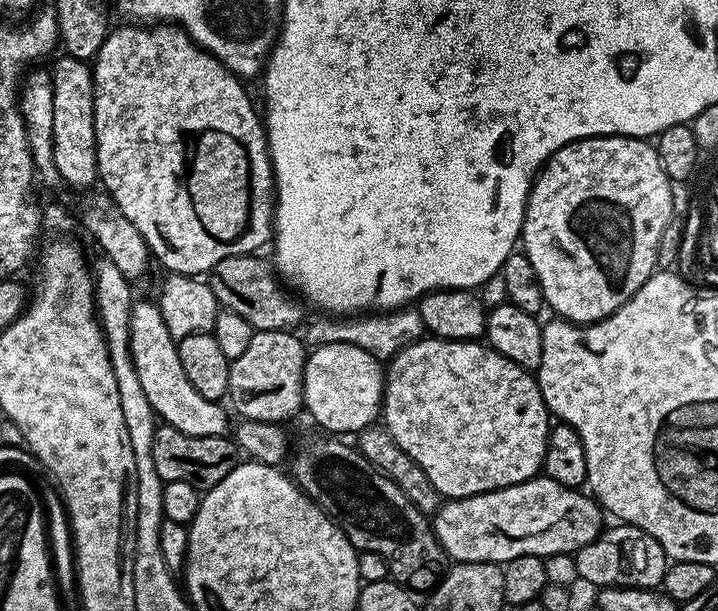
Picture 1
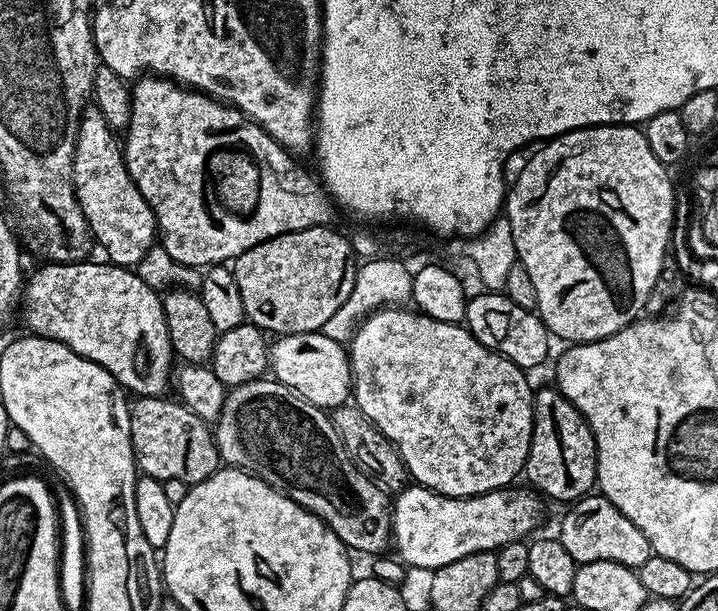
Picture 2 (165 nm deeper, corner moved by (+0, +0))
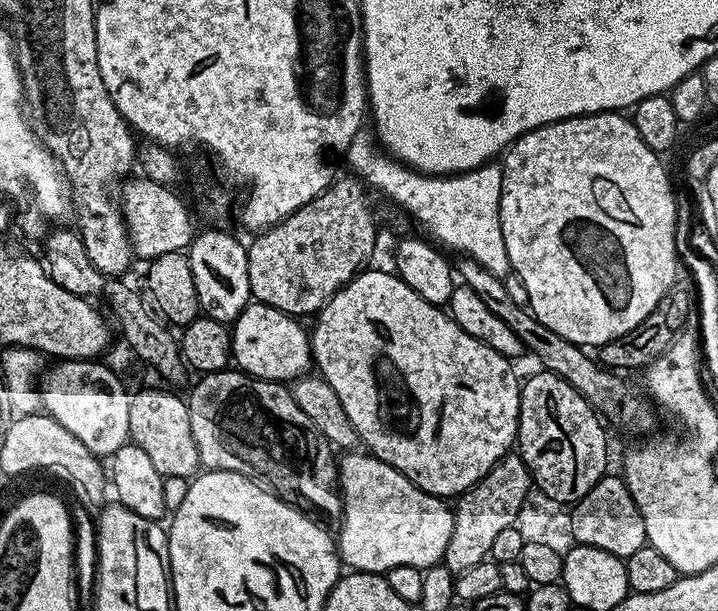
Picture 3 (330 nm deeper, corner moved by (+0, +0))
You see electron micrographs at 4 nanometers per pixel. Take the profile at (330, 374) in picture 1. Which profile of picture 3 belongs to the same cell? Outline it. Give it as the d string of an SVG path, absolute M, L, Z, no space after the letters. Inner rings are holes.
M249 303L230 328L235 367L259 380L292 382L305 375L313 363L312 346L309 333L300 324L303 323L295 316L288 316L265 304Z

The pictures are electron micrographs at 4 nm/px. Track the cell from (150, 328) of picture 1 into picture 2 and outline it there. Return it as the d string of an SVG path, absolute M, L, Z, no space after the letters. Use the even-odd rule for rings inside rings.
M89 258L78 260L75 264L48 262L33 276L31 273L22 288L24 324L28 327L25 329L70 346L74 354L105 368L129 393L136 396L164 396L174 372L174 353L170 346L170 334L166 330L161 293L148 286L136 270L119 268L117 264L107 262L95 264L94 261Z

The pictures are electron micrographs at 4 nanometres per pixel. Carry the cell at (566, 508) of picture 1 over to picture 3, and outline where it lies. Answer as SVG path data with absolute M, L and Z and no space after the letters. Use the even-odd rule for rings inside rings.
M348 450L341 456L344 456L342 458L339 457L338 460L338 483L342 497L342 515L338 521L338 527L340 527L340 536L338 532L338 551L341 561L343 561L349 569L357 572L375 572L377 574L386 574L394 566L414 566L415 568L425 570L433 565L439 565L446 554L446 546L450 546L452 517L454 515L453 509L449 507L449 505L447 508L447 506L444 505L447 503L445 503L441 497L432 496L429 492L423 492L415 482L408 480L397 468L390 466L386 462L382 462L374 455L365 454L360 450Z

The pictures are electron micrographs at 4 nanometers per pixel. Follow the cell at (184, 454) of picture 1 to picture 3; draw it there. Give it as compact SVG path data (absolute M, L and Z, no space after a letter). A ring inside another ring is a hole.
M144 388L141 392L133 391L128 397L130 406L131 443L142 446L142 450L150 458L154 470L160 476L197 475L201 467L198 446L194 442L194 430L190 430L190 414L183 395L175 396L164 388Z

